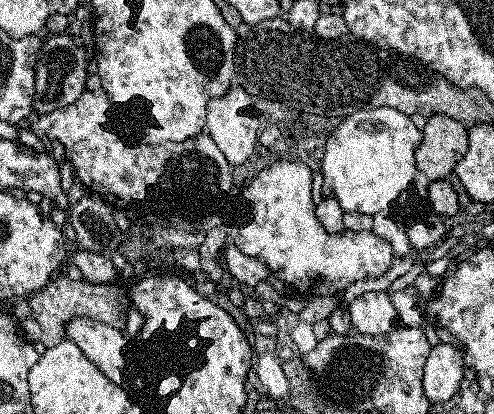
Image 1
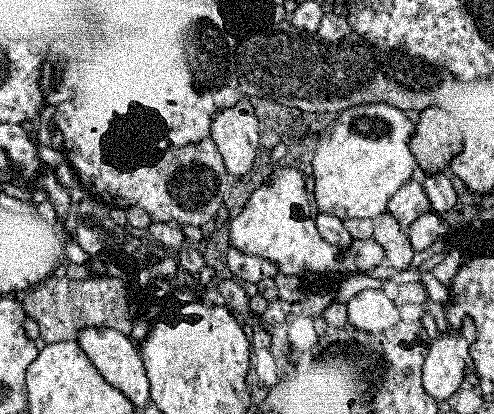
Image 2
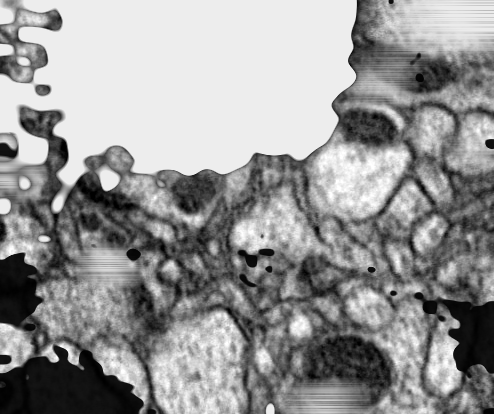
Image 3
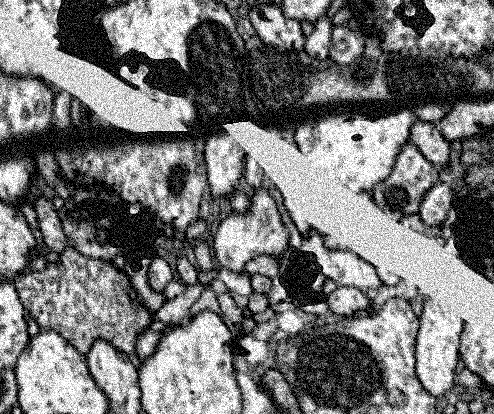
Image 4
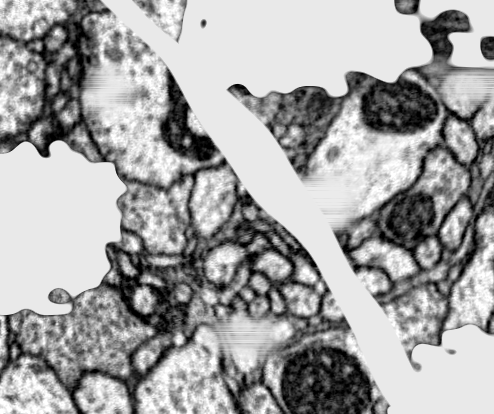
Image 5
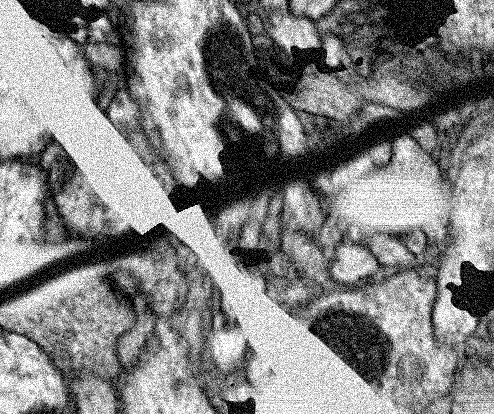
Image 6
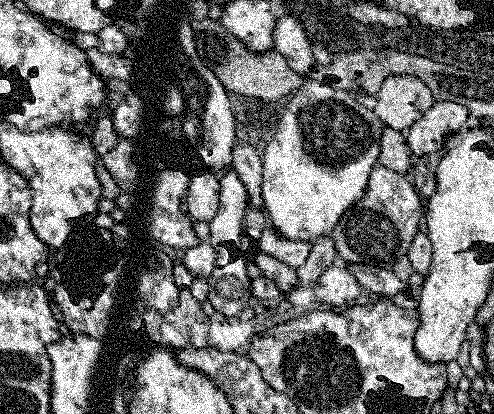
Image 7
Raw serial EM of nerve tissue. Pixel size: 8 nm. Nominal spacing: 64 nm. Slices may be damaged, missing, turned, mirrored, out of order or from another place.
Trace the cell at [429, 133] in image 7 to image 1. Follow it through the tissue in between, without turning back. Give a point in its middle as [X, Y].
[489, 174]

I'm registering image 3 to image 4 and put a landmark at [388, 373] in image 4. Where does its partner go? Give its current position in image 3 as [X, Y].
[396, 376]

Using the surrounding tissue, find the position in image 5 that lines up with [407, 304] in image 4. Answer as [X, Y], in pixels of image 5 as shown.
[438, 289]

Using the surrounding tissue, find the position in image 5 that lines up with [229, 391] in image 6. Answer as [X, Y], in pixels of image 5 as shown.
[247, 390]

